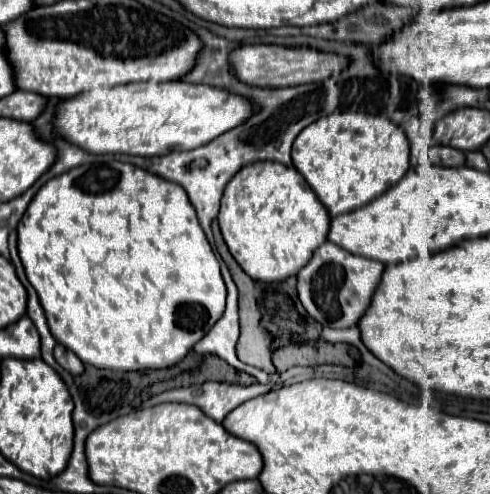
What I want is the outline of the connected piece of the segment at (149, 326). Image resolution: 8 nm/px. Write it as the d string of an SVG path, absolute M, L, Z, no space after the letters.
M117 160L105 162L105 164L99 164L99 162L83 164L77 168L71 168L67 174L47 180L39 188L39 192L33 196L27 212L19 220L17 248L19 248L19 258L23 262L23 268L25 268L25 276L39 296L39 302L45 310L53 338L65 348L73 350L81 362L91 364L95 368L111 368L111 370L169 368L185 358L185 354L193 348L193 344L199 342L213 328L213 324L219 320L225 308L227 292L225 292L225 282L219 272L219 262L205 238L205 232L199 226L195 208L191 208L187 194L183 192L183 188L179 188L179 184L163 180L161 176L155 176L133 164L125 164Z

